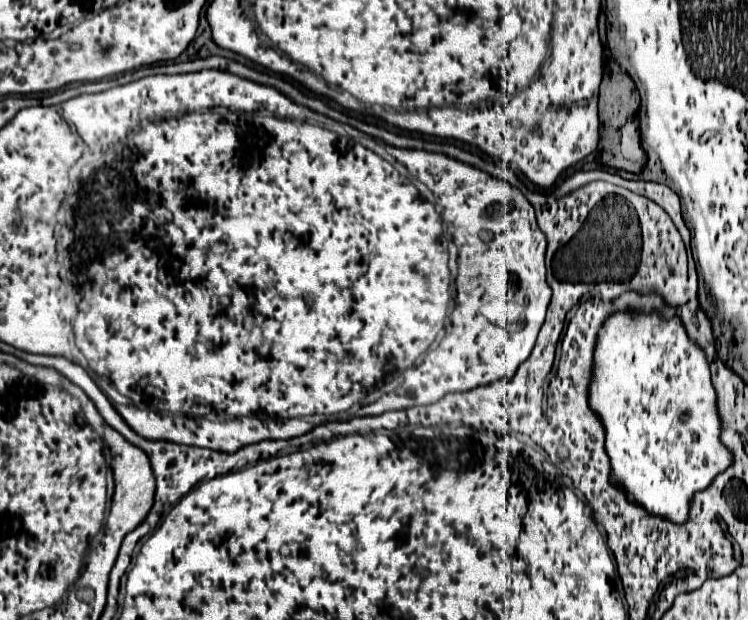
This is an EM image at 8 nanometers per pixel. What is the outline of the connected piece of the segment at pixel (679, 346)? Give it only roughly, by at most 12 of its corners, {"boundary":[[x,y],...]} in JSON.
{"boundary":[[613,314],[589,406],[613,482],[685,522],[731,462],[703,350]]}

